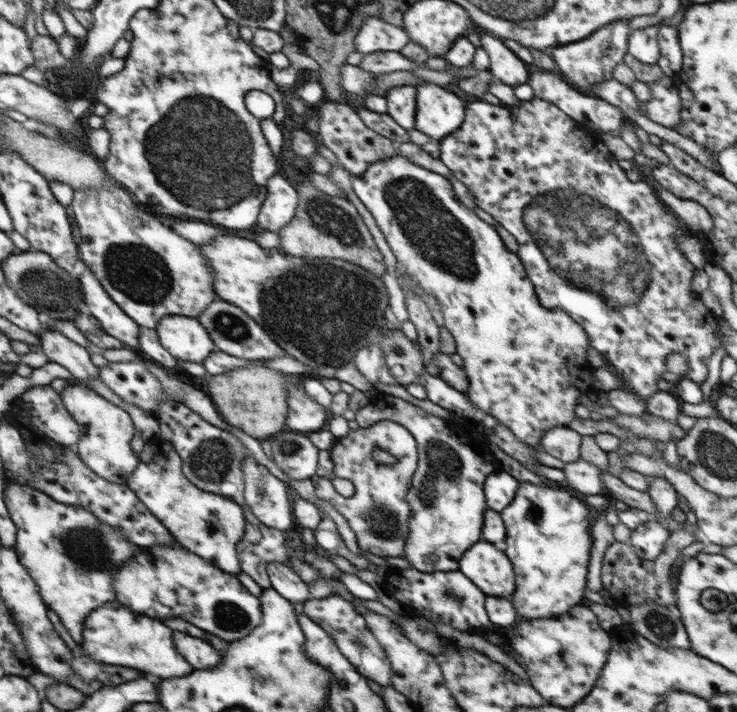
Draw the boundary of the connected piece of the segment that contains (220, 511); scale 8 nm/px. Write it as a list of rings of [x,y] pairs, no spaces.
[[[156,437],[145,443],[136,470],[127,478],[130,490],[144,503],[185,549],[230,574],[238,574],[241,565],[236,543],[245,533],[242,507],[228,497],[212,494],[194,486],[182,472],[182,459],[171,442]]]

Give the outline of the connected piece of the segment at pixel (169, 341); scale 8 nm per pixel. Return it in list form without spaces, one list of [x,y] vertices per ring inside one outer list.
[[[166,316],[155,329],[160,345],[178,360],[201,363],[216,350],[197,318]]]

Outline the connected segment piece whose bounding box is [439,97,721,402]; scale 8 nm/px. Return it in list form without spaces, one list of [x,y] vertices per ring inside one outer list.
[[[533,97],[529,101],[520,101],[517,105],[494,105],[484,99],[473,101],[467,107],[464,122],[457,131],[451,132],[439,141],[440,160],[463,182],[469,194],[474,197],[478,207],[485,210],[504,226],[518,243],[517,255],[522,261],[527,278],[532,282],[537,298],[543,308],[550,311],[566,312],[576,324],[586,331],[590,346],[606,358],[607,367],[624,381],[624,389],[639,394],[642,400],[648,400],[658,391],[657,382],[660,375],[666,372],[665,360],[668,354],[684,354],[688,358],[689,371],[686,378],[701,384],[708,374],[708,361],[714,351],[720,347],[719,325],[721,318],[716,317],[706,306],[701,296],[692,290],[692,277],[697,268],[686,258],[678,247],[678,237],[692,234],[687,225],[677,219],[674,213],[660,199],[654,187],[643,176],[637,182],[626,177],[626,171],[618,165],[618,160],[601,141],[601,133],[591,131],[587,124],[577,123],[555,104]]]

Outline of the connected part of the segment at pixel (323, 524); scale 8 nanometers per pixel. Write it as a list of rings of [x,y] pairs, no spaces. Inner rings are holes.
[[[330,517],[322,518],[313,530],[313,533],[316,537],[317,544],[320,544],[324,550],[327,550],[330,554],[338,554],[342,558],[350,561],[350,563],[358,569],[366,569],[369,564],[372,564],[372,562],[366,560],[366,558],[350,552],[350,549],[342,540],[335,522]]]

